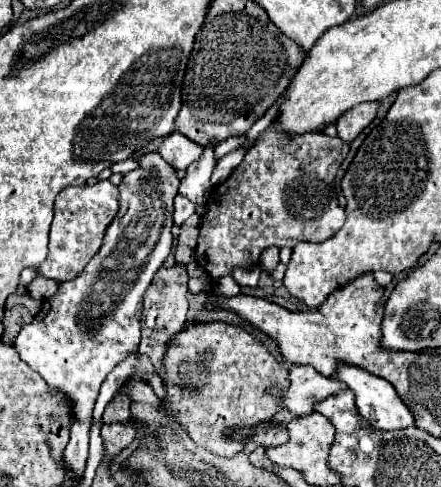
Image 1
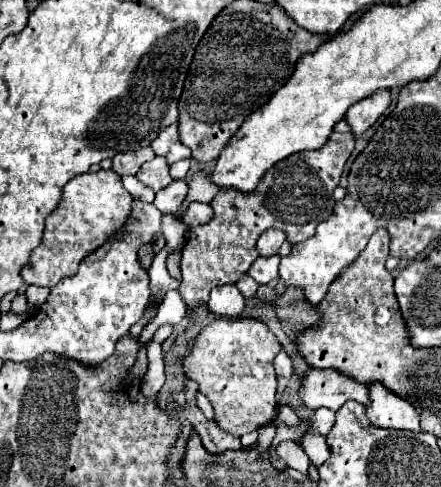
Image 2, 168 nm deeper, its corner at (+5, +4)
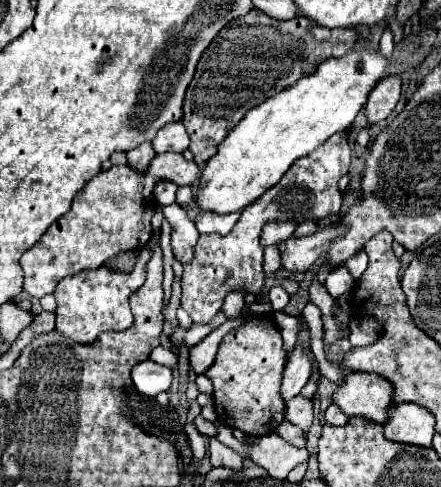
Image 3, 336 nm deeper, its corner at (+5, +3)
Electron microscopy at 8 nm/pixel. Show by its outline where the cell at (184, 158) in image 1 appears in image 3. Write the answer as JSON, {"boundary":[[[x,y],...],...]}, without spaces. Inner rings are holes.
{"boundary":[[[174,122],[174,124],[168,124],[164,126],[156,138],[152,140],[152,146],[158,154],[164,154],[164,152],[184,152],[190,144],[190,138],[186,134],[186,128],[182,122]]]}

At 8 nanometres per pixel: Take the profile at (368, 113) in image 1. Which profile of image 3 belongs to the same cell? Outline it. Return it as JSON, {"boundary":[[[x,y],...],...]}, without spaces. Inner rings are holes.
{"boundary":[[[392,74],[388,76],[388,80],[380,80],[380,84],[370,92],[364,104],[368,124],[376,124],[390,116],[390,112],[396,108],[400,100],[400,84],[400,76]]]}

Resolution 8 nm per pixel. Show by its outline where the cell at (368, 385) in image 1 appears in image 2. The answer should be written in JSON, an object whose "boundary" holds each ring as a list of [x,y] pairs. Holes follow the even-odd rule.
{"boundary":[[[380,383],[370,385],[370,407],[366,407],[366,415],[376,427],[384,429],[404,429],[404,431],[422,431],[420,415],[406,399],[392,395],[392,391],[384,389]]]}

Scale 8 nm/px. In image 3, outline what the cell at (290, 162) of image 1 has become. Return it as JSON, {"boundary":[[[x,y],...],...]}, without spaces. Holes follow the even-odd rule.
{"boundary":[[[338,132],[328,138],[326,144],[312,152],[312,156],[304,156],[292,164],[286,176],[280,178],[264,196],[248,204],[240,214],[240,220],[232,228],[230,234],[202,234],[194,246],[194,258],[186,264],[182,274],[182,300],[180,306],[190,314],[194,324],[208,324],[216,312],[224,304],[224,296],[230,290],[246,288],[252,294],[262,292],[264,270],[262,256],[264,248],[260,246],[260,232],[268,222],[294,222],[302,224],[306,220],[324,222],[340,212],[342,194],[338,190],[338,180],[350,168],[350,144],[348,132]]]}

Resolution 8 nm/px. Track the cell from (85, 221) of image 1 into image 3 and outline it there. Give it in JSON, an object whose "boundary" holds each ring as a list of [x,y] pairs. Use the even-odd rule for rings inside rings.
{"boundary":[[[168,152],[158,154],[146,174],[128,166],[112,166],[110,170],[102,170],[92,180],[88,180],[74,196],[72,210],[60,216],[46,230],[40,242],[22,256],[20,266],[24,270],[24,290],[30,296],[42,298],[52,294],[64,276],[72,276],[84,268],[98,268],[118,252],[142,248],[152,236],[150,220],[156,208],[152,188],[158,178],[170,180],[178,186],[194,184],[198,178],[198,166],[188,162],[182,154]],[[66,224],[70,224],[70,228]]]}

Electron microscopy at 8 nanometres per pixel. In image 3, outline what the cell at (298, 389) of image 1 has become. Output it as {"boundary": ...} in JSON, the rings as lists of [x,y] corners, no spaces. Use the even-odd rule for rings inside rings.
{"boundary":[[[350,372],[336,386],[332,402],[346,416],[364,416],[372,422],[384,422],[388,404],[392,404],[392,386],[378,374]]]}

